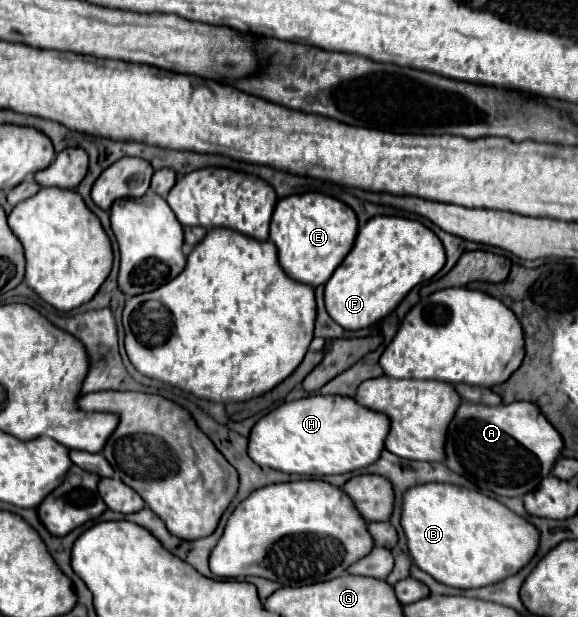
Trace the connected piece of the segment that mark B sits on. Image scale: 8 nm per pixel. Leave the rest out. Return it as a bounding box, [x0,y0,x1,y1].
[401,484,539,588]

